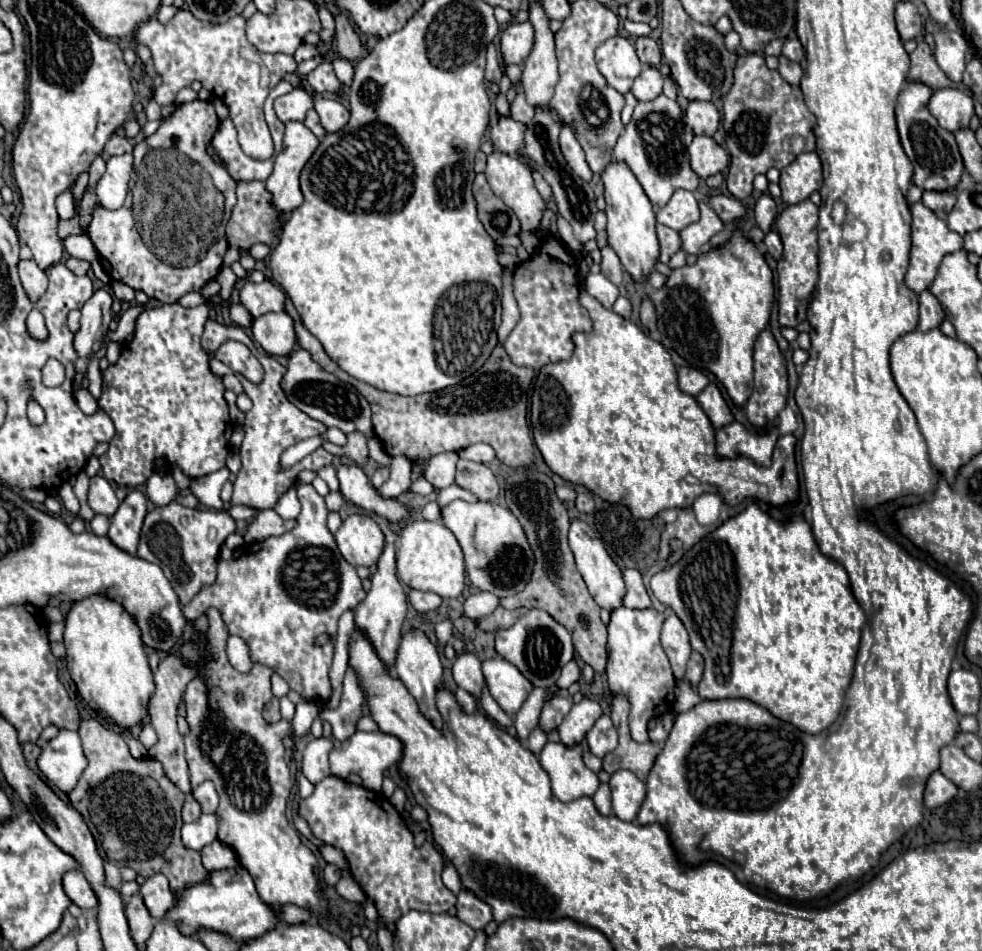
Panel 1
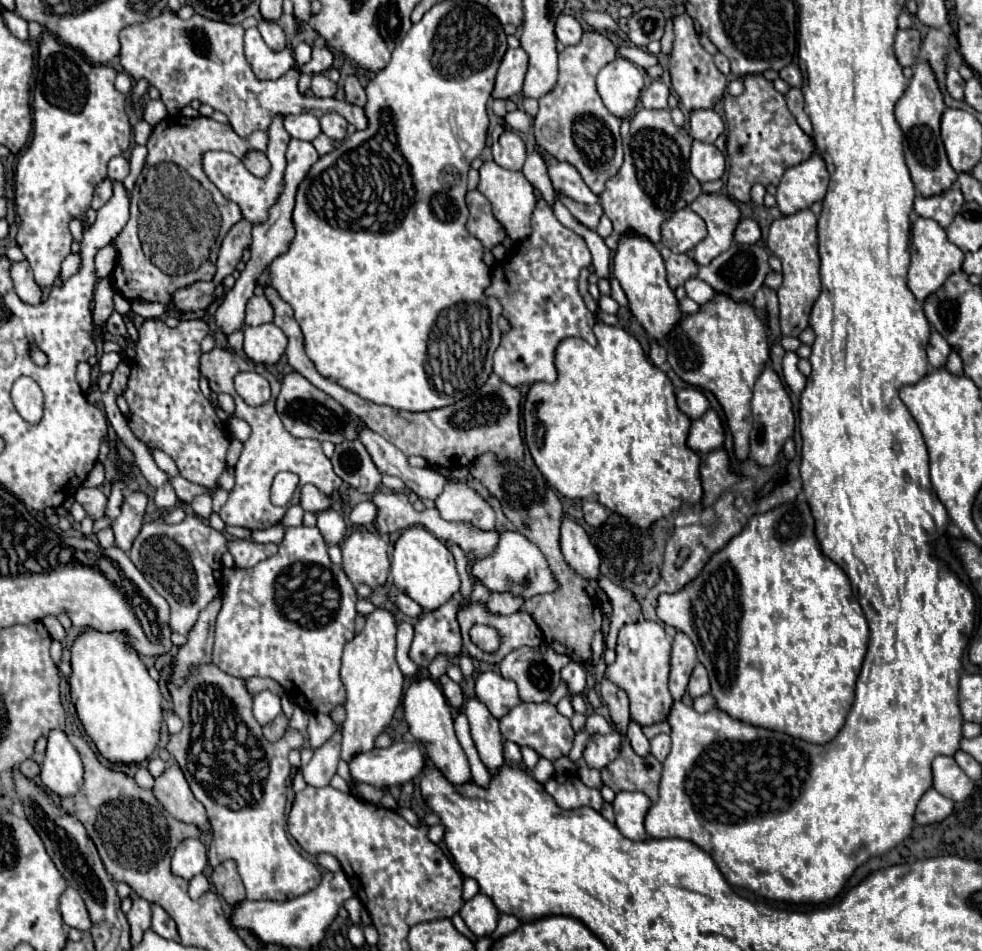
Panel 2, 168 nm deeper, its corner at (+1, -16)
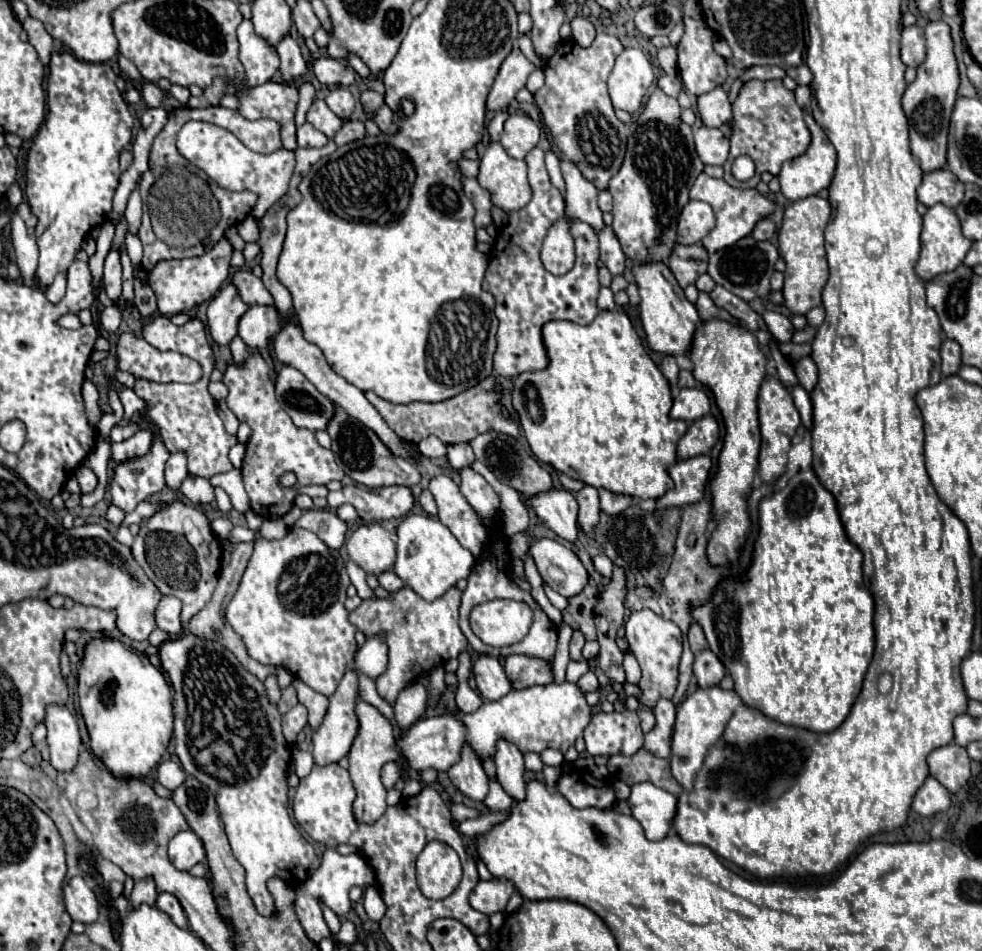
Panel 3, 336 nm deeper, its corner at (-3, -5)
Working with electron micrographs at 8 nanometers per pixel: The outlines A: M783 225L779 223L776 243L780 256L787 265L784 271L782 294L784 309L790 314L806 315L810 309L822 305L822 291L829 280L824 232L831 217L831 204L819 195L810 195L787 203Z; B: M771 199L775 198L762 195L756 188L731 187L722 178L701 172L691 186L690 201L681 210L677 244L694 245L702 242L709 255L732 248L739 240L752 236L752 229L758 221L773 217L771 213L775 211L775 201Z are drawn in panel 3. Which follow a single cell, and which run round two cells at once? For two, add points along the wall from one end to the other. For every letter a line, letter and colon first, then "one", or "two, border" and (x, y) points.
A: one
B: two, border (690, 200), (705, 201), (714, 213), (715, 224), (702, 241)

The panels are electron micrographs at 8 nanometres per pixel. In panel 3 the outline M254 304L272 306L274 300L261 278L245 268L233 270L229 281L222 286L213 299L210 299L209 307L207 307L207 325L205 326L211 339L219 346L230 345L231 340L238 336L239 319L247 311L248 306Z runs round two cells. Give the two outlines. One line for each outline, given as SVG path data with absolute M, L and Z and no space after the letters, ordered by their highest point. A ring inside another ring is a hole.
M245 268L233 270L229 281L237 288L239 297L246 305L272 306L274 304L273 297L265 288L262 279L253 275L251 271Z
M227 281L207 307L207 332L217 345L228 346L238 336L238 323L248 305L239 297L237 288Z

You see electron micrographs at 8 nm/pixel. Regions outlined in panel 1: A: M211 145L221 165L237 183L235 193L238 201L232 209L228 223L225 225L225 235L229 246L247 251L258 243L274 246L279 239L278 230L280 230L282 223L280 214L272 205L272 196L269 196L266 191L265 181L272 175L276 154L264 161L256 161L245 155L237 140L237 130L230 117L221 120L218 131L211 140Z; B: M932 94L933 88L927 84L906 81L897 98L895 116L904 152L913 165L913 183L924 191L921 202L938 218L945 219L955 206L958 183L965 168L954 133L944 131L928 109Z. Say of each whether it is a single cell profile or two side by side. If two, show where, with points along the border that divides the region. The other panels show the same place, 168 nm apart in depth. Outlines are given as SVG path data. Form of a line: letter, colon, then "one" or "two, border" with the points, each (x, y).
A: two, border (264, 181), (240, 180), (236, 182)
B: two, border (956, 189), (926, 189), (924, 191)

